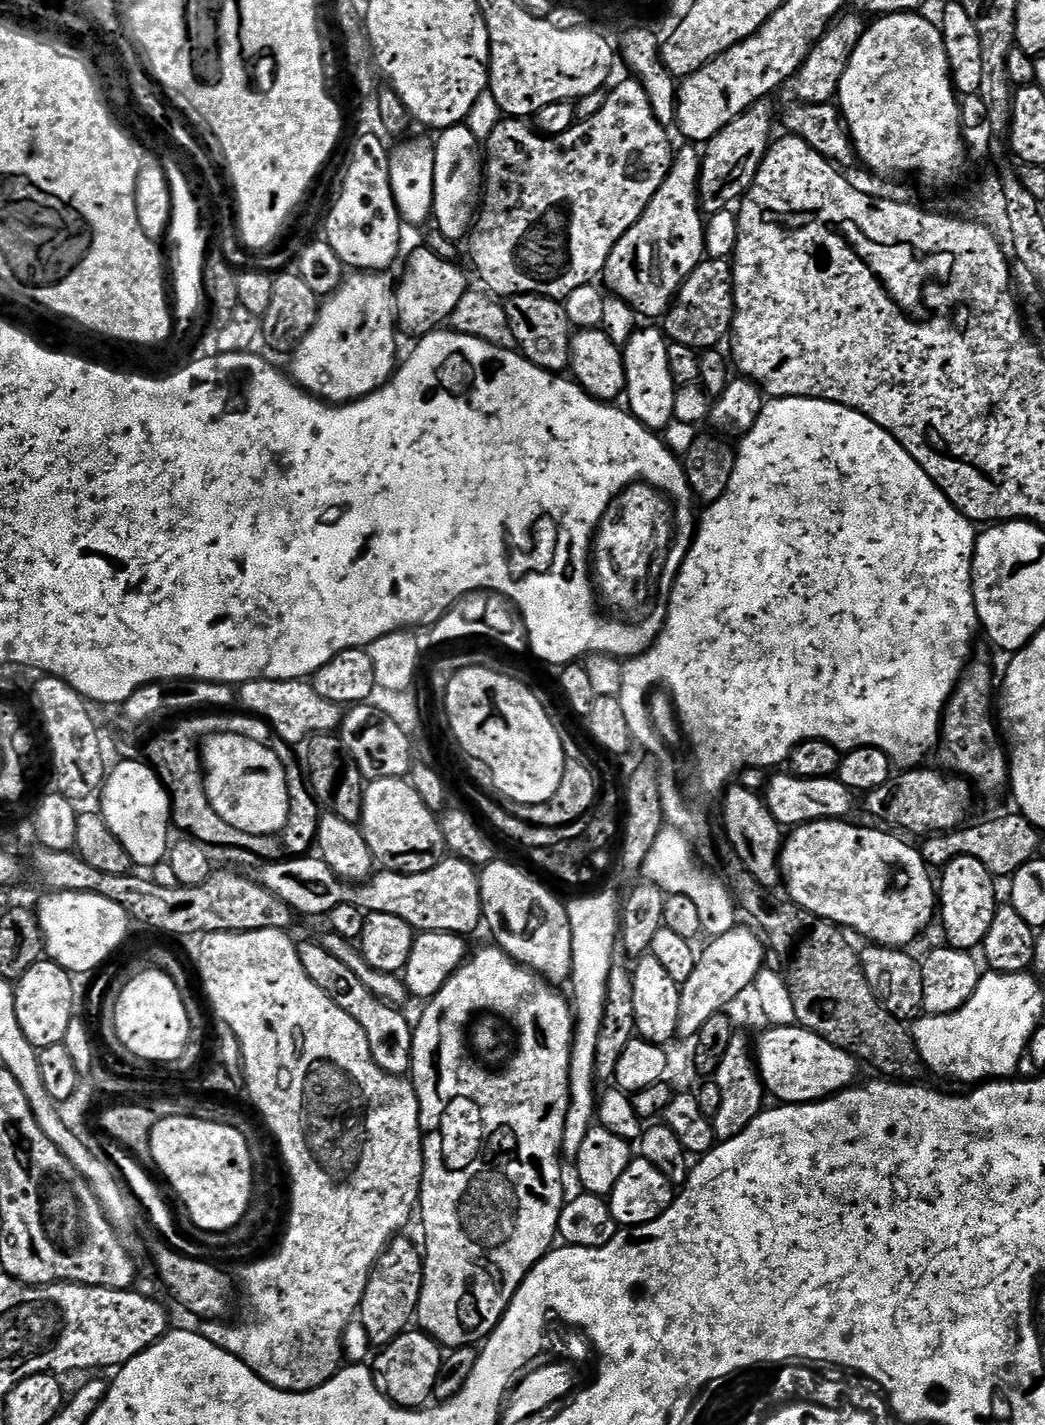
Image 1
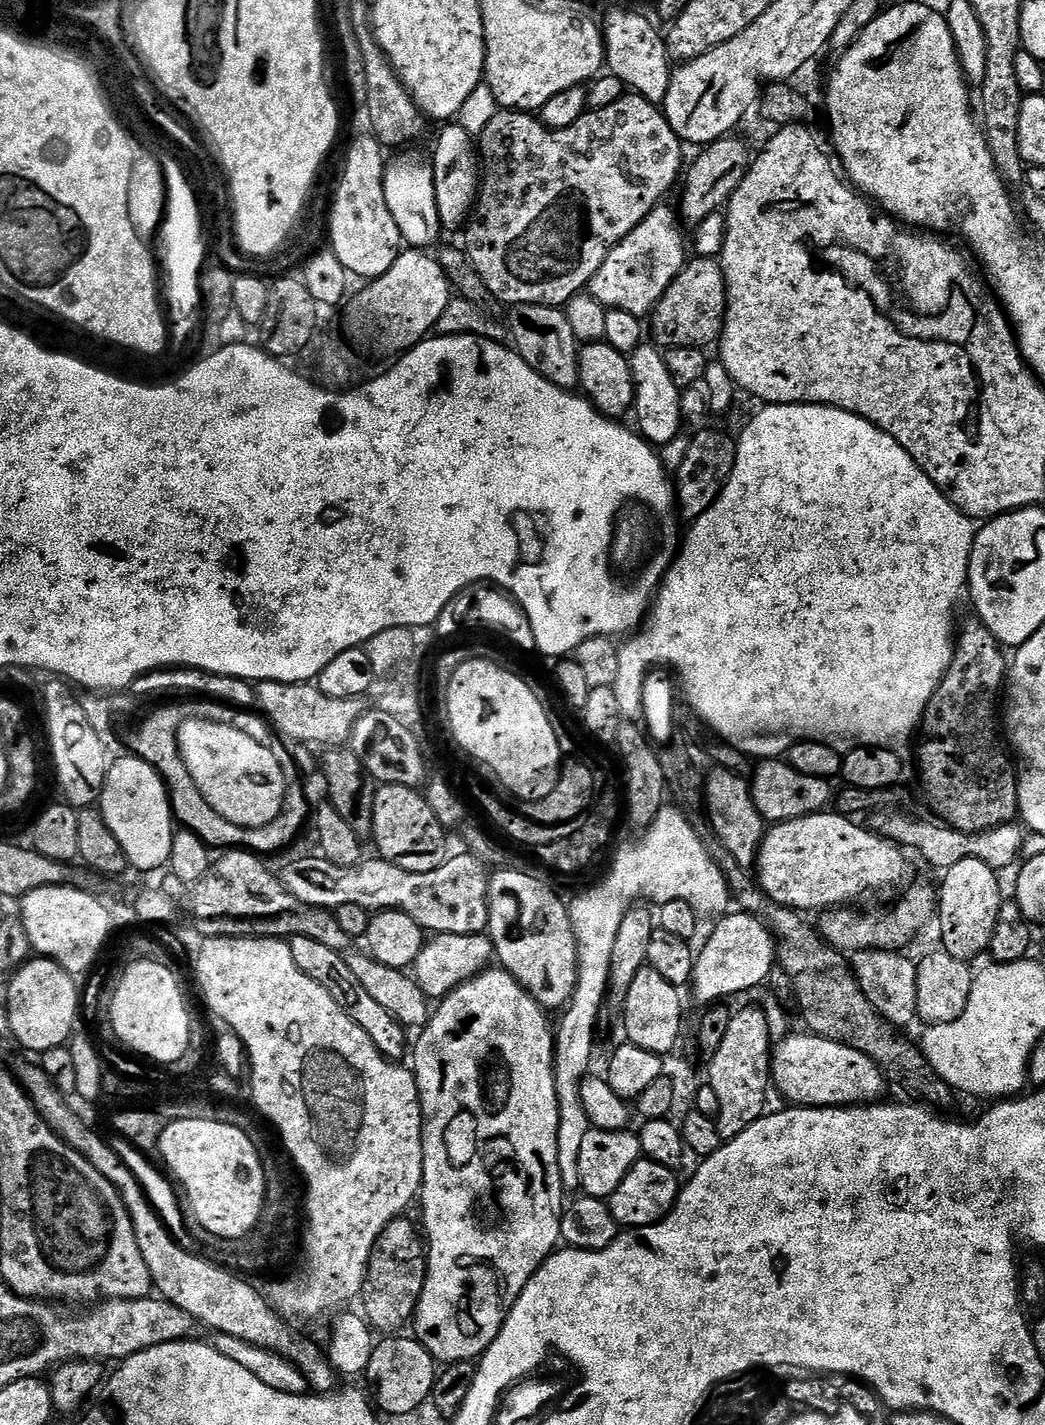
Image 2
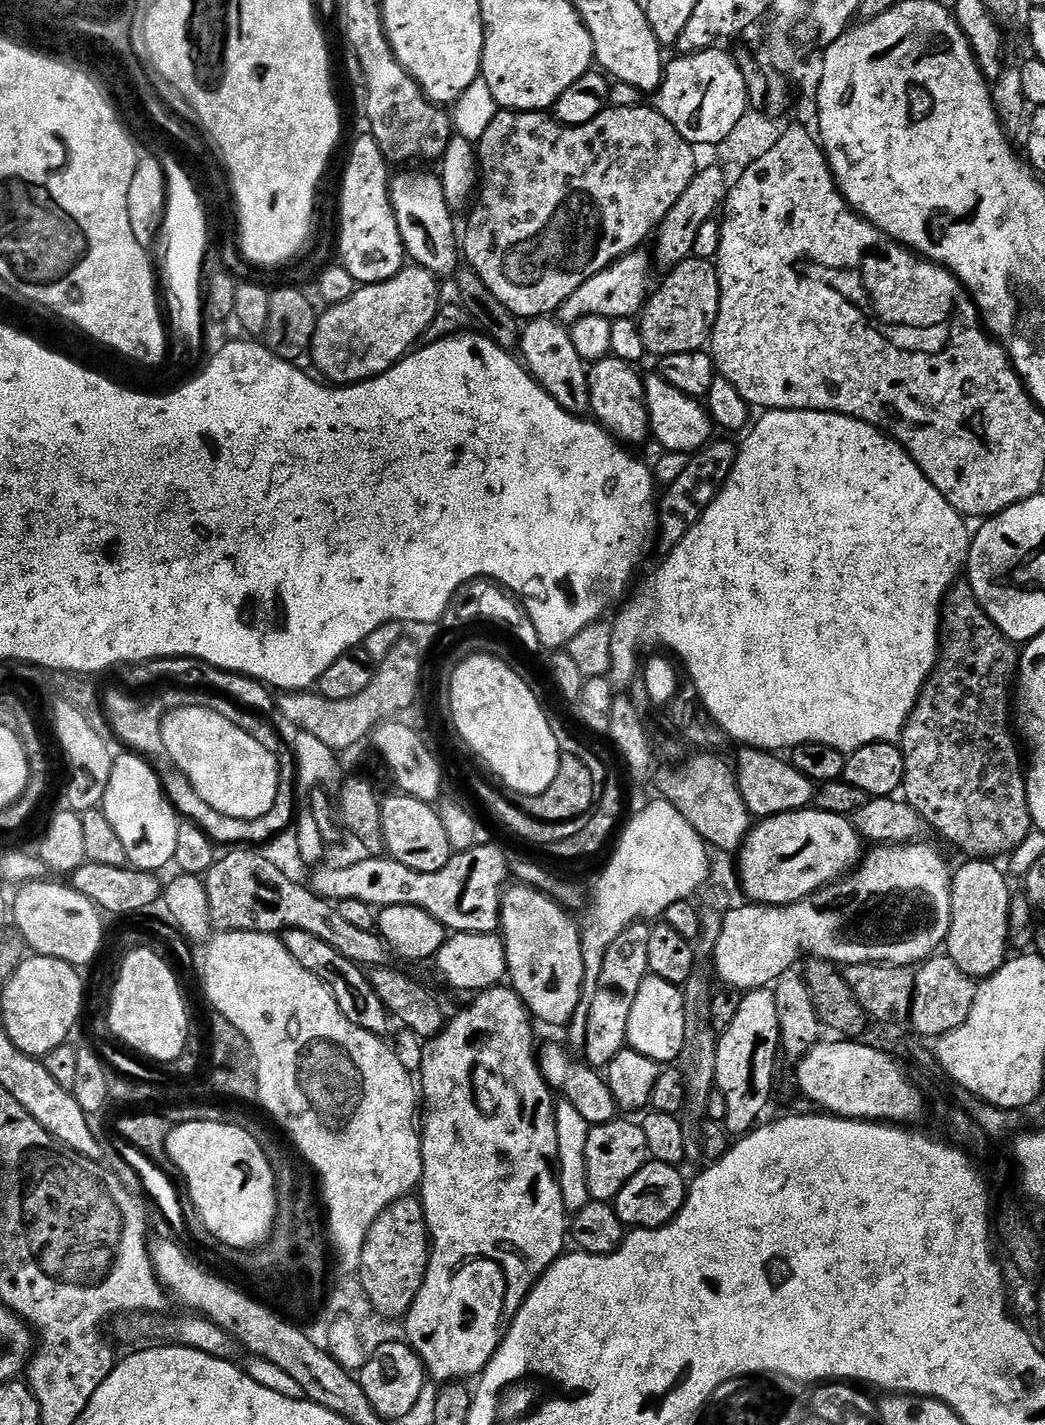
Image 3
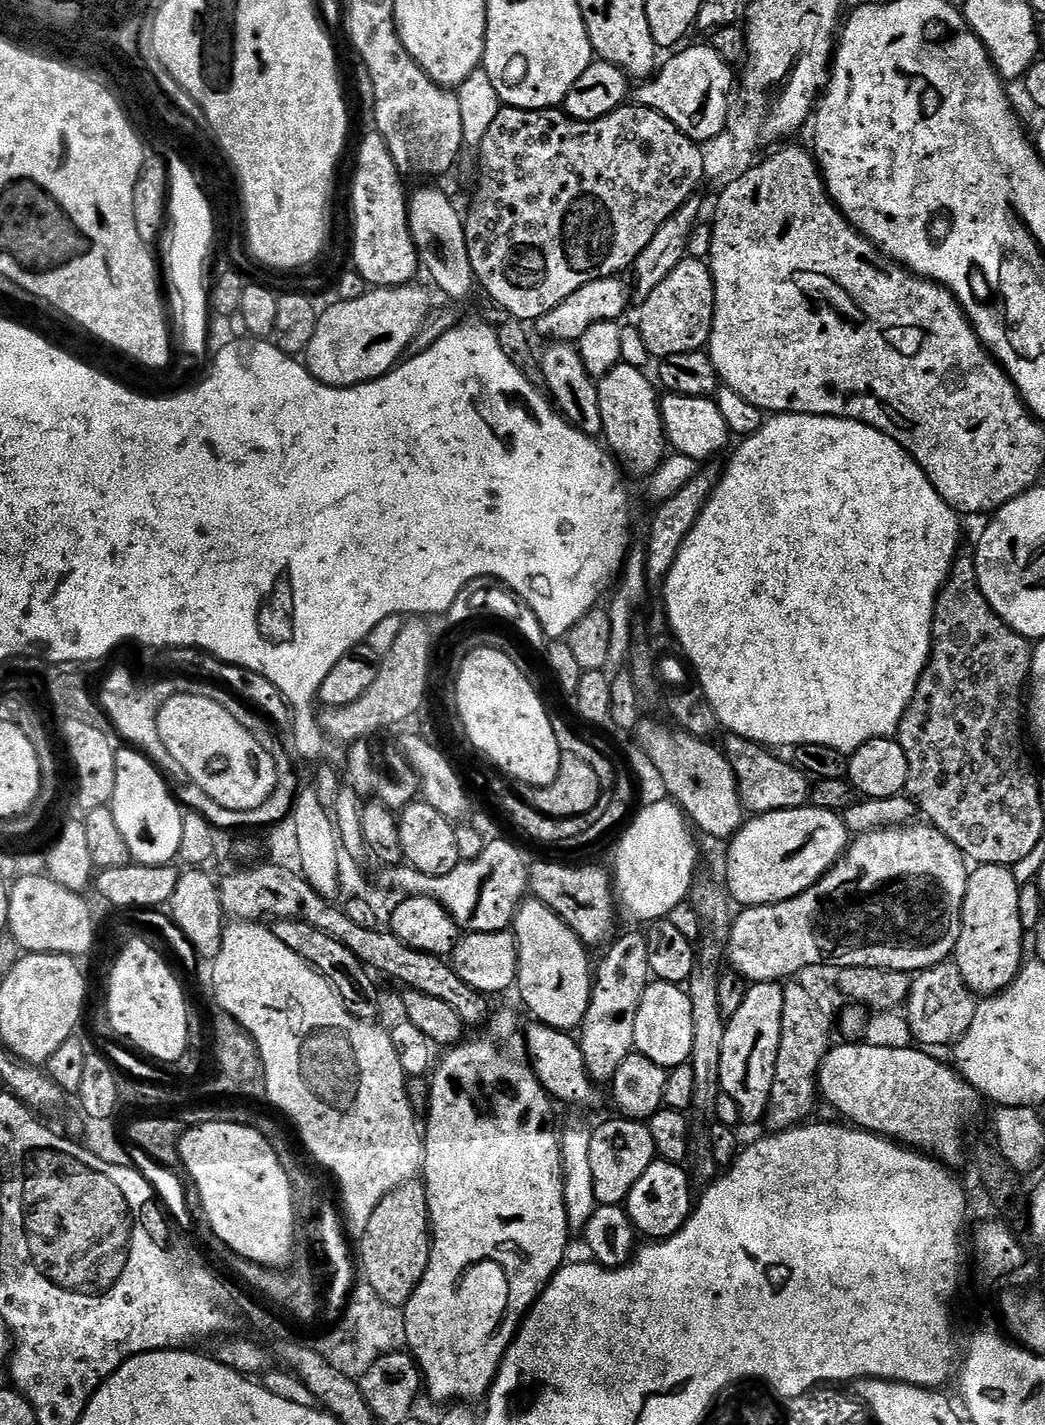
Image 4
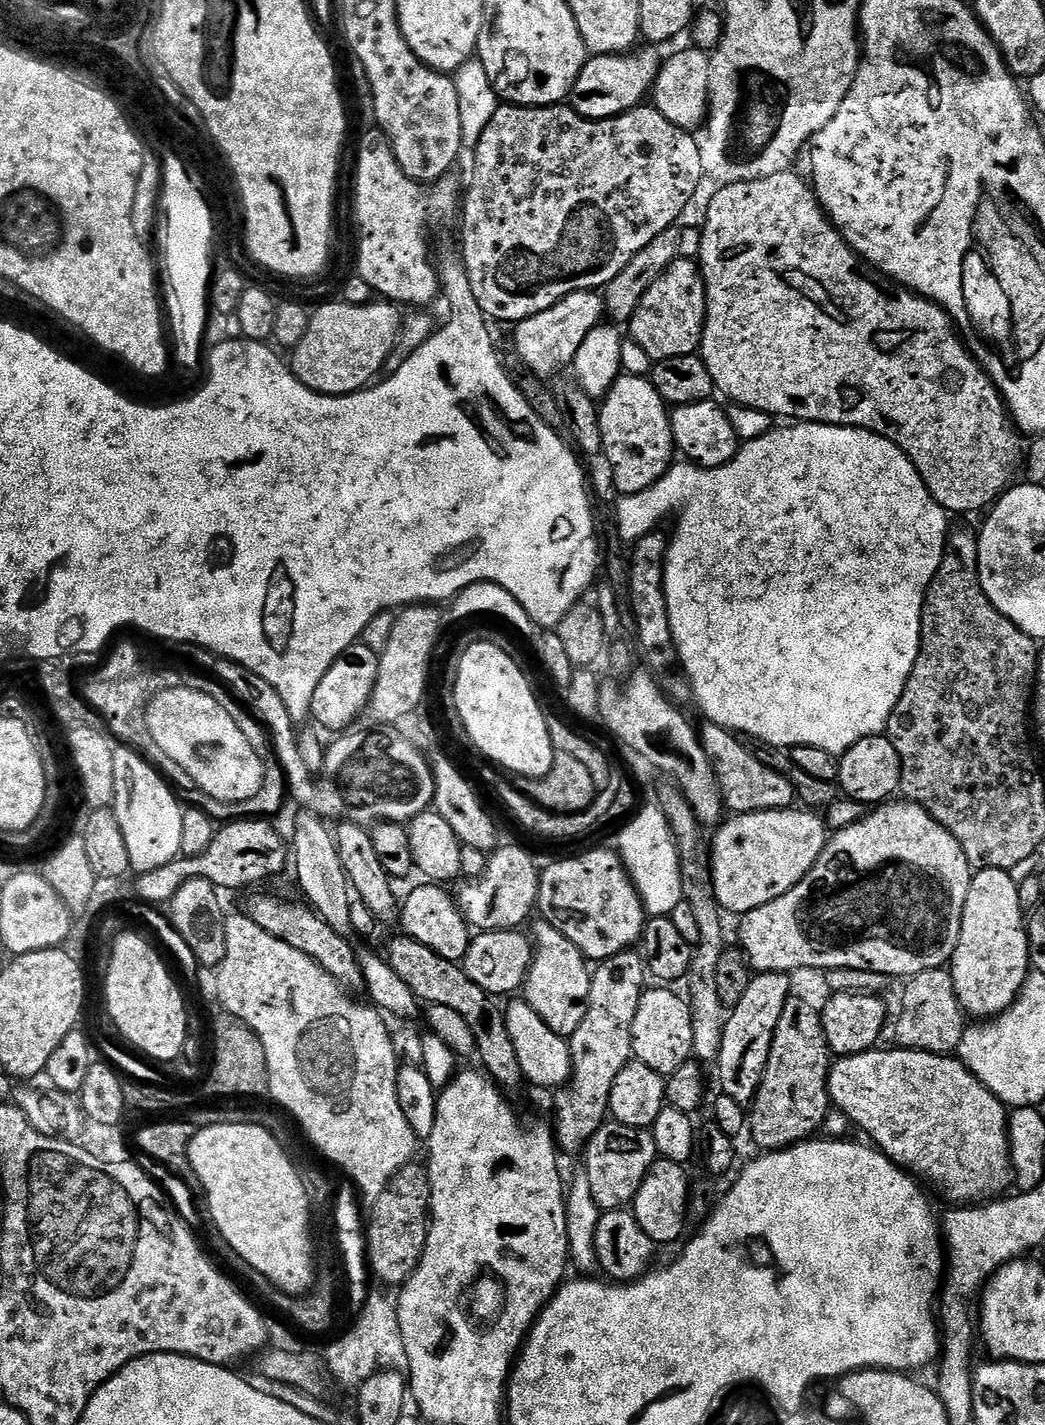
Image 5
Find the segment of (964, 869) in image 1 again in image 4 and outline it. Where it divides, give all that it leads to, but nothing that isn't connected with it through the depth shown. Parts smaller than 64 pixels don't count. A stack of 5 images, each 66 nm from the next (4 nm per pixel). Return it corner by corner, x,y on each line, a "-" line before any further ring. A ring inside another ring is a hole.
982,864
973,867
968,874
968,885
960,910
960,930
956,933
954,963
956,969
960,971
960,977
964,979
965,986
980,998
995,996
997,992
1001,992
1020,972
1022,961
1025,959
1024,952
1026,956
1026,926
1024,928
1020,922
1022,921
1020,911
1022,888
1021,885
1016,885
1012,872
1011,867

